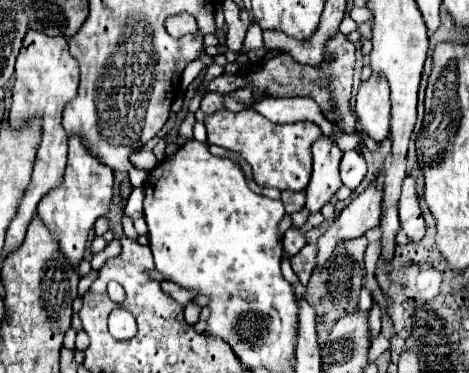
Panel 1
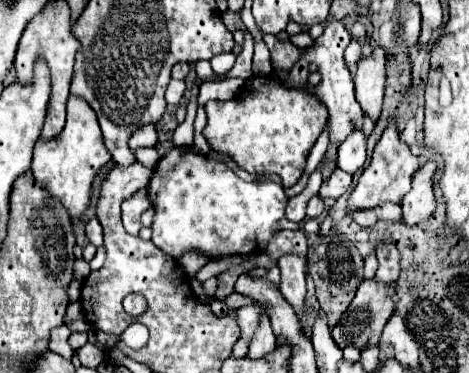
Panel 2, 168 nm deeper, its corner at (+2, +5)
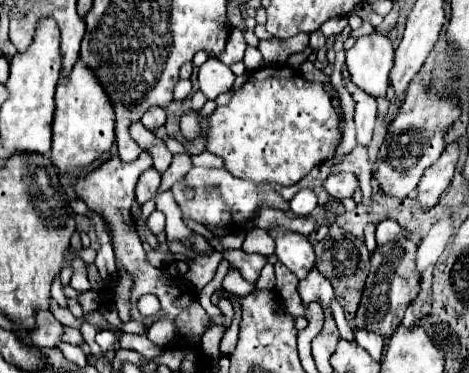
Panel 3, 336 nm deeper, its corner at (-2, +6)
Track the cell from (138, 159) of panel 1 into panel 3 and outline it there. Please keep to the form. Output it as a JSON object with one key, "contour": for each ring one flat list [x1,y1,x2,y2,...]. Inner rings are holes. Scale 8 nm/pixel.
{"contour":[[149,109,149,113,145,113,145,117,141,117,141,123,145,125,145,129,157,131,159,127,165,125,165,111,163,109]]}

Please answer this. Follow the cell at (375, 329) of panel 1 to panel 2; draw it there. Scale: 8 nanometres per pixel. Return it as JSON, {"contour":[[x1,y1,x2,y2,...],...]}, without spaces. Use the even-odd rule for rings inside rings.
{"contour":[[379,242,375,252,377,252,377,258,379,258,379,270,377,270,375,278,379,282,385,282,385,284,397,282,399,270,401,270,397,246,391,244,391,242]]}

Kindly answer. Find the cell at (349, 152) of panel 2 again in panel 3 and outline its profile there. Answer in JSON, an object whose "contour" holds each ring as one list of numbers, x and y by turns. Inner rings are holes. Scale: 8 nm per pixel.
{"contour":[[345,81,347,91,353,95,355,101,355,127,357,127,357,145,369,147,373,139,373,127,375,127,375,113,377,113,377,103,373,97,367,93,361,93,351,81]]}

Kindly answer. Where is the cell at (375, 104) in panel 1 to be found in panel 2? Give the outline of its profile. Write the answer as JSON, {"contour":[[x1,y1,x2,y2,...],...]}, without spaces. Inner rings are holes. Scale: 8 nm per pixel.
{"contour":[[373,48,371,56,363,56,357,62,357,70,353,74,355,82,355,98,361,104,363,112,371,116,375,122,381,114,383,90,385,90,385,62,387,54,383,48]]}

